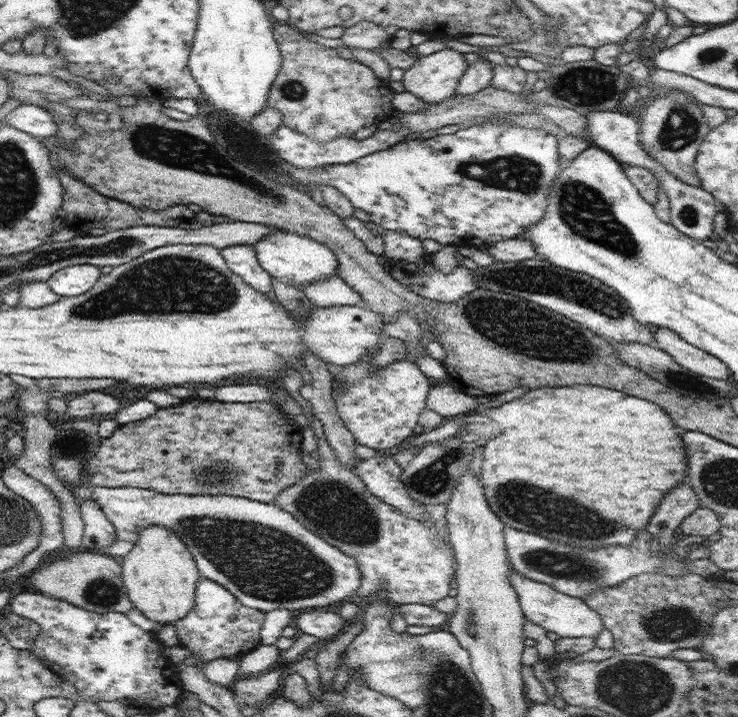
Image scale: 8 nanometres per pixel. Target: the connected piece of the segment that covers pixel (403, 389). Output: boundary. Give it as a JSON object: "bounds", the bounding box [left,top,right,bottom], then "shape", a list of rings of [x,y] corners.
{"bounds":[328,353,432,451],"shape":[[[368,353],[344,368],[328,364],[328,370],[340,378],[332,389],[333,399],[344,426],[352,432],[355,444],[384,451],[398,446],[412,435],[419,424],[420,413],[427,408],[426,398],[432,386],[417,364],[406,358],[374,369],[372,356]]]}

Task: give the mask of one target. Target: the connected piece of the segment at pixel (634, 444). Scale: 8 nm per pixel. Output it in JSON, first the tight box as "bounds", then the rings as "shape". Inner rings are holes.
{"bounds":[478,386,688,551],"shape":[[[596,386],[540,387],[536,390],[529,390],[530,392],[526,392],[524,396],[516,398],[512,402],[490,404],[490,408],[482,412],[498,422],[498,426],[502,428],[502,434],[486,440],[483,456],[478,459],[482,464],[483,492],[492,512],[497,514],[497,518],[505,527],[516,528],[521,532],[542,536],[548,540],[554,540],[554,542],[562,542],[562,544],[571,546],[572,549],[591,551],[616,544],[629,546],[637,538],[637,535],[647,528],[663,497],[669,494],[670,490],[677,488],[676,484],[684,483],[682,478],[687,478],[688,456],[684,450],[682,434],[678,434],[678,432],[682,432],[681,429],[672,422],[672,418],[662,410],[660,405],[656,406],[655,401],[640,400],[640,398],[628,396],[624,392],[614,392],[614,390],[596,388]]]}

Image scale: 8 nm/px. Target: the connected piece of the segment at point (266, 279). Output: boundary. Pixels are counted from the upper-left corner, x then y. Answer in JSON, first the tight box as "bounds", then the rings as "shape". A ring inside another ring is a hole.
{"bounds":[220,244,273,295],"shape":[[[236,244],[220,249],[230,270],[240,276],[249,287],[266,295],[272,291],[273,276],[260,267],[254,245]]]}

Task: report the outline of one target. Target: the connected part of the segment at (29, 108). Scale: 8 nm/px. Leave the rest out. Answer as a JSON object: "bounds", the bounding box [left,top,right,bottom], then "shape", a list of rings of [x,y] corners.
{"bounds":[5,104,58,140],"shape":[[[20,104],[6,116],[5,123],[39,140],[50,138],[58,131],[53,115],[36,104]]]}

